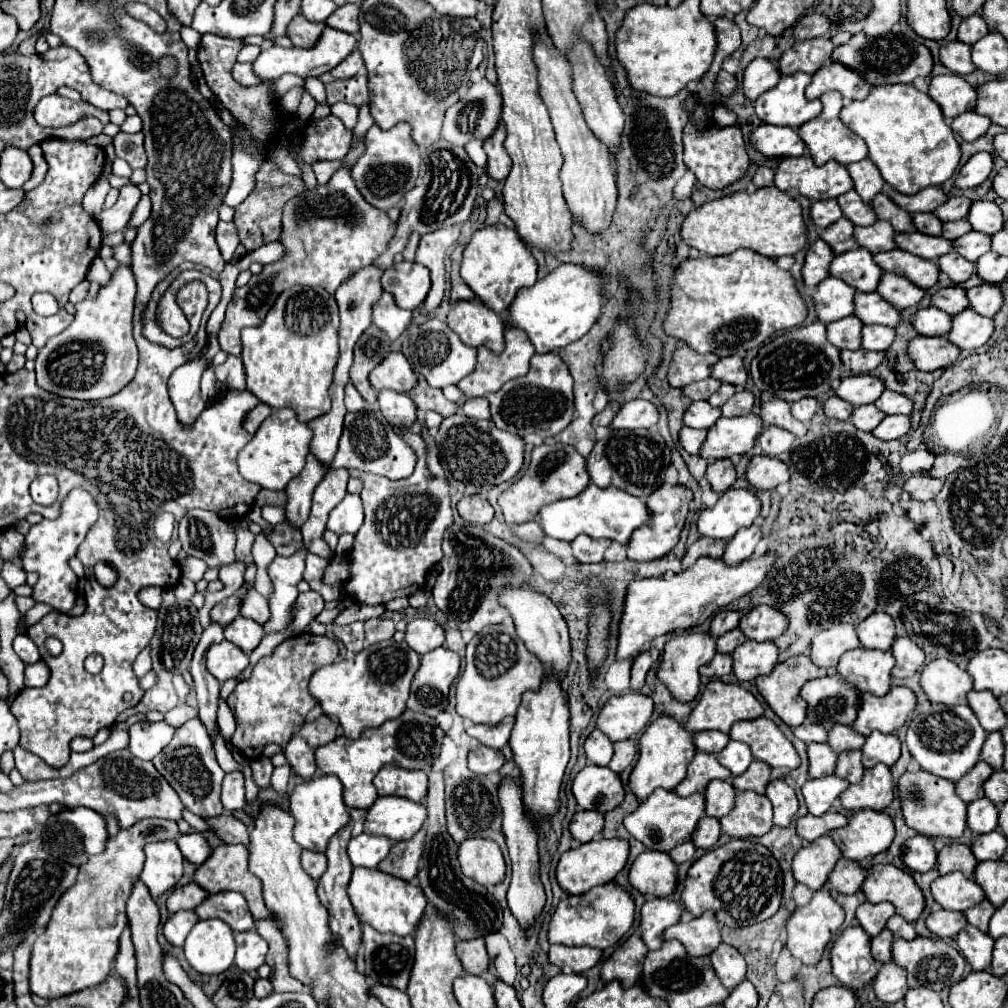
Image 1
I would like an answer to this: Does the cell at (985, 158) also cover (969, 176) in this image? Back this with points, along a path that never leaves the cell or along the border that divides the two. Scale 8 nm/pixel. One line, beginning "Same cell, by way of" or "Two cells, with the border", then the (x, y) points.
Same cell, by way of (975, 168)

